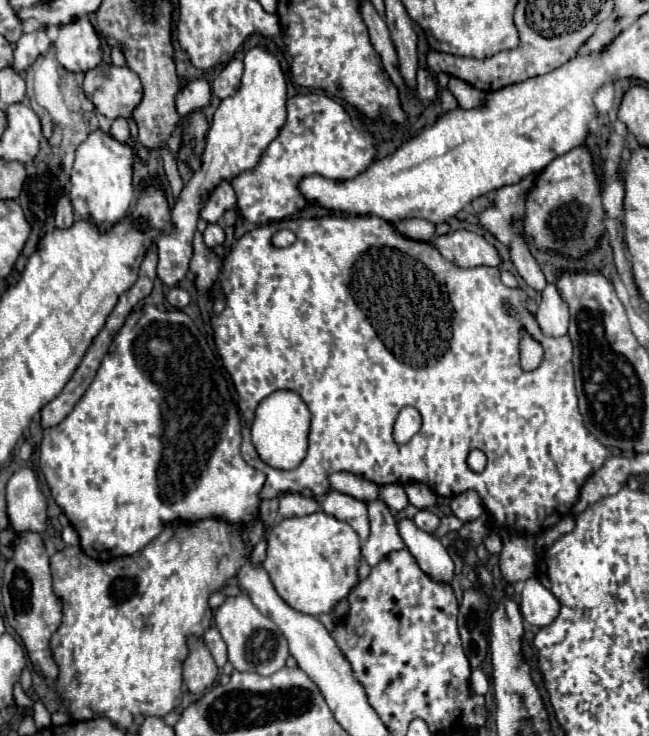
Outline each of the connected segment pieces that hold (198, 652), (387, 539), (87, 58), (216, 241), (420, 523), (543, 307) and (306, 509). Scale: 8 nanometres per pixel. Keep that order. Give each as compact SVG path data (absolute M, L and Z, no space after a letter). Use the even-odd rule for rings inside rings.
M191 637L187 645L189 645L189 655L183 663L183 681L191 693L203 693L215 683L217 665L201 639Z
M369 501L367 503L369 521L371 521L371 535L363 545L361 553L365 561L373 567L377 565L387 553L403 549L403 541L397 531L395 517L391 509L383 501Z
M87 17L59 27L55 49L59 63L73 73L85 73L103 63L101 39Z
M209 223L207 225L207 229L203 231L203 241L205 241L205 245L207 247L215 247L215 245L221 245L223 241L225 241L225 233L223 233L223 229L217 225L217 223Z
M427 509L417 511L417 515L413 517L413 521L415 521L415 525L417 525L419 529L423 529L423 531L427 531L427 533L433 533L433 531L437 529L437 525L439 525L439 517L433 515L433 513L427 511Z
M547 285L543 289L543 299L539 303L535 317L537 317L545 335L549 335L549 337L567 335L569 309L555 285Z
M285 493L279 499L279 515L281 517L303 517L315 513L319 503L313 497L303 497L301 493Z

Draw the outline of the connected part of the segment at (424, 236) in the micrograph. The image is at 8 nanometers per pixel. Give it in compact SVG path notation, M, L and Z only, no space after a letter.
M407 219L401 223L395 223L395 227L401 235L411 237L411 239L431 241L431 237L435 237L435 225L425 219Z

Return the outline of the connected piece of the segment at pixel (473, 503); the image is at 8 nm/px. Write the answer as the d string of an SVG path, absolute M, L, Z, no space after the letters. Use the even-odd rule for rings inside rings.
M465 491L465 493L457 495L457 497L453 497L449 507L451 507L453 515L457 519L461 519L463 523L475 521L475 519L479 519L483 515L483 505L481 505L481 499L479 499L479 495L475 491Z

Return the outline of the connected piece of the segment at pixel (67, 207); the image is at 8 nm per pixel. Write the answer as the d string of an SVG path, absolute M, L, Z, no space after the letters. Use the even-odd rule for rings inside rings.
M63 195L57 203L57 213L55 213L55 223L59 229L67 229L71 227L75 221L75 213L73 213L73 207L69 203L69 197Z

